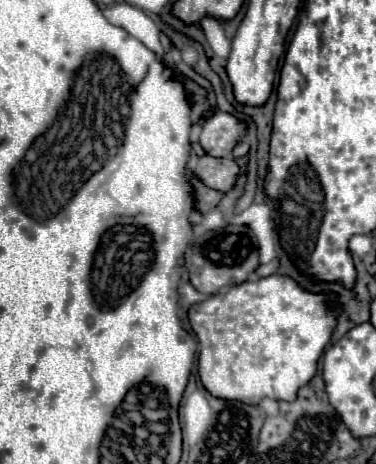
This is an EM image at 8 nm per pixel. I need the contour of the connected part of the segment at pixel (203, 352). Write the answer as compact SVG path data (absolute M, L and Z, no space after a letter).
M267 276L253 282L231 286L229 290L209 296L189 308L189 324L199 340L199 378L205 390L221 400L239 400L259 404L263 398L295 400L295 394L317 372L319 356L335 328L335 314L325 310L325 298L299 288L287 276Z

